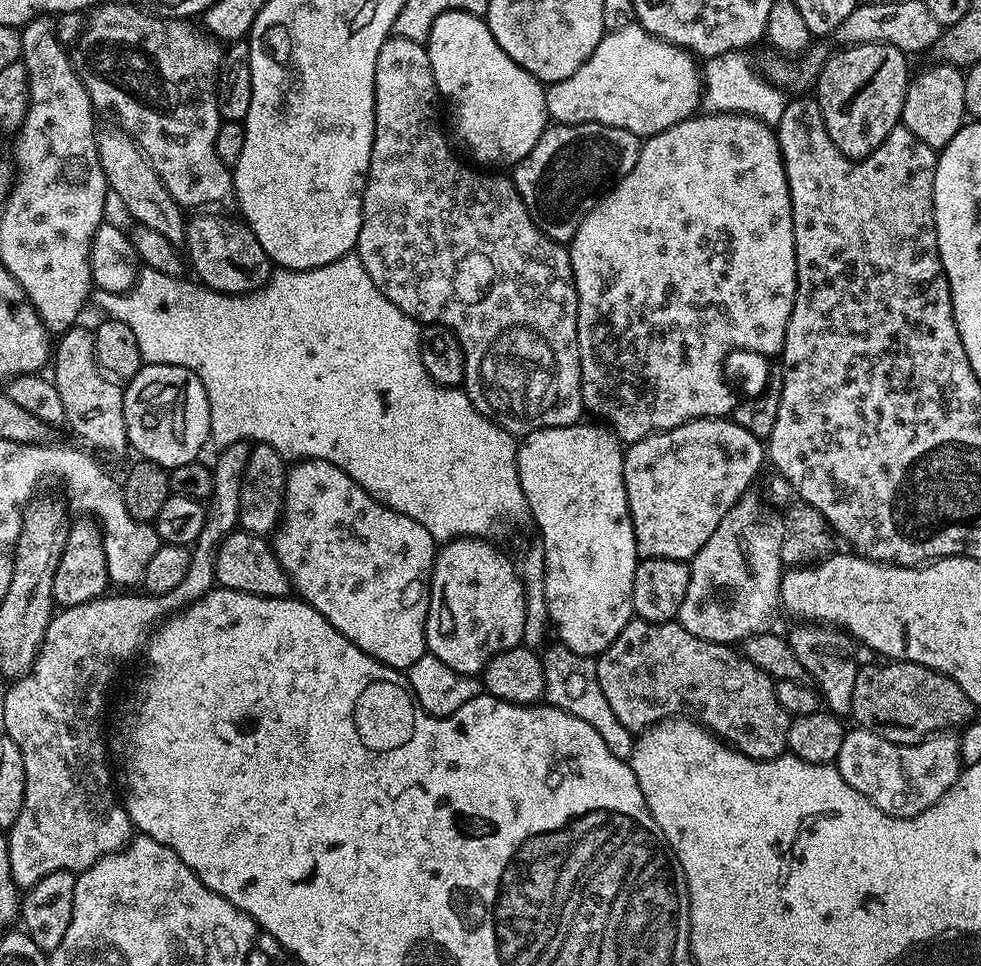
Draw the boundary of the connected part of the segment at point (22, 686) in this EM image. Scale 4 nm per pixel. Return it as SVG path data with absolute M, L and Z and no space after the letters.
M239 440L230 446L219 449L215 454L216 464L211 465L212 469L212 494L206 501L204 509L204 525L201 528L201 533L198 534L194 547L191 549L192 561L190 562L190 570L186 570L186 578L182 578L182 582L178 582L178 586L174 586L174 590L170 590L166 594L139 594L140 596L112 596L113 594L105 594L99 596L96 600L87 600L81 604L75 604L69 608L61 607L59 611L53 615L52 620L48 623L46 634L40 643L38 654L34 658L32 668L26 673L21 680L9 683L8 689L3 693L6 698L6 718L2 721L2 728L6 735L12 739L22 750L22 766L26 770L26 794L22 802L22 814L18 814L18 818L14 822L14 826L7 829L6 835L8 838L8 853L10 854L10 870L12 877L16 883L17 889L27 890L33 888L36 883L42 878L46 878L55 872L71 872L79 874L84 869L94 866L94 862L98 862L106 854L117 852L119 848L124 847L134 835L132 819L128 817L128 811L125 810L123 803L118 799L118 792L112 789L112 772L108 769L108 752L104 749L104 740L100 737L100 715L104 712L104 695L108 692L108 687L112 684L112 679L116 676L116 671L135 654L136 651L145 647L146 641L149 639L150 633L153 631L154 625L157 622L163 621L165 618L177 613L182 608L187 608L189 604L200 600L208 592L211 592L214 587L216 578L216 550L220 543L224 541L228 535L237 531L240 519L238 518L238 510L240 509L240 491L242 490L242 478L246 470L246 462L250 458L253 445L247 440Z

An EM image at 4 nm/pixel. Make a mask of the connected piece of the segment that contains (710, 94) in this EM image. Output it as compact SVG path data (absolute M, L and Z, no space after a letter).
M743 51L727 52L707 57L702 64L702 104L709 113L736 112L740 116L752 116L769 126L780 123L782 110L788 100L779 92L775 83L769 82L759 71L752 69Z

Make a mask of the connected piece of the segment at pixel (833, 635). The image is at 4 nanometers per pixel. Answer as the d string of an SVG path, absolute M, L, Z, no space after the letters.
M816 622L797 624L800 625L786 636L788 645L792 647L792 653L812 675L813 685L820 693L823 707L833 716L847 717L852 710L854 682L858 671L858 663L856 664L855 658L852 657L853 641L847 632L832 626L821 626Z

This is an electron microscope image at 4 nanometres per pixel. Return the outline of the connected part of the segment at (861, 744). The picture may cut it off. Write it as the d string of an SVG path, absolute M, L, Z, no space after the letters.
M856 726L845 731L842 750L838 750L838 758L834 767L842 774L842 778L858 794L870 798L882 811L891 816L916 816L934 806L952 789L952 783L959 778L962 771L960 746L957 737L952 734L937 734L920 740L916 744L895 744L870 730Z

